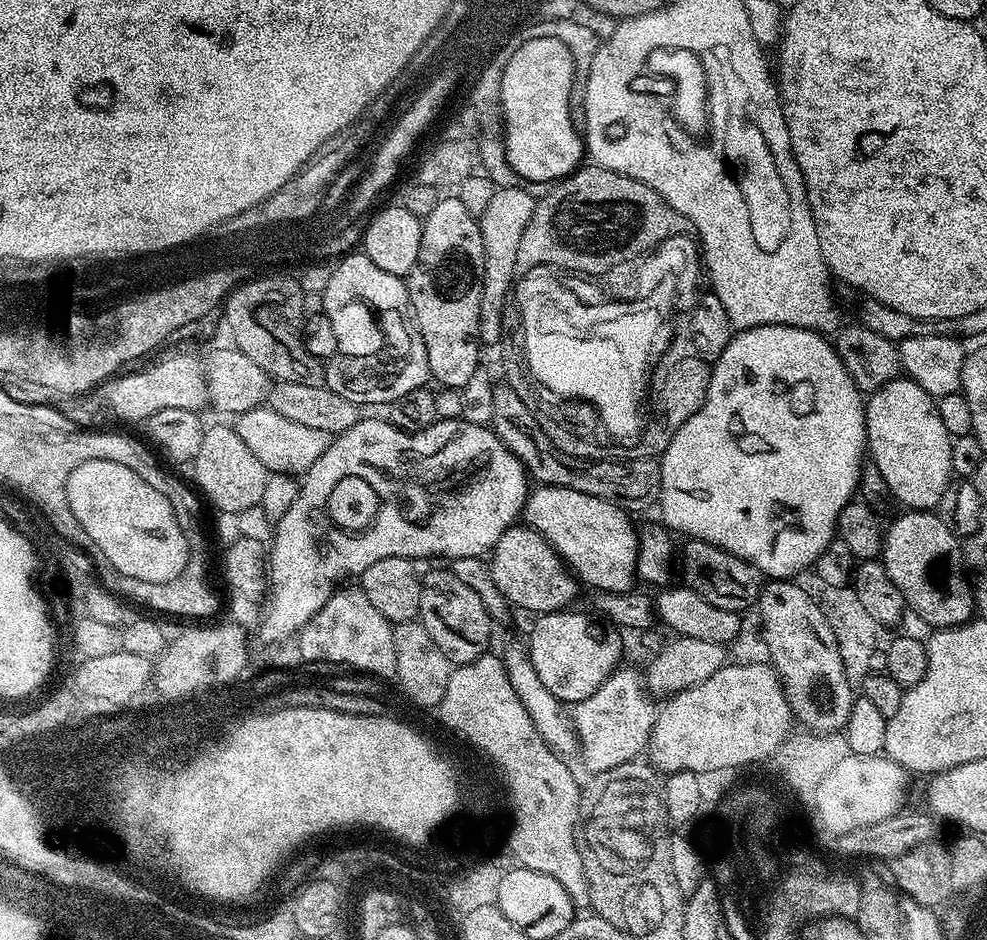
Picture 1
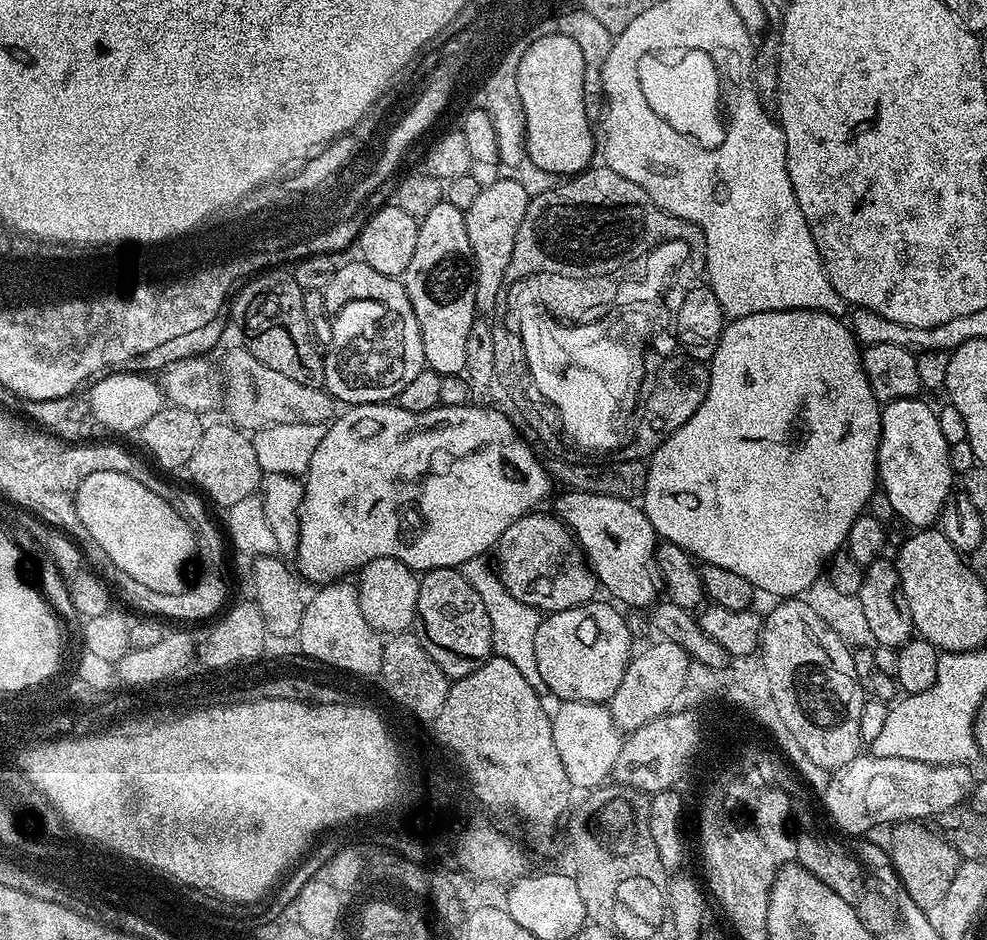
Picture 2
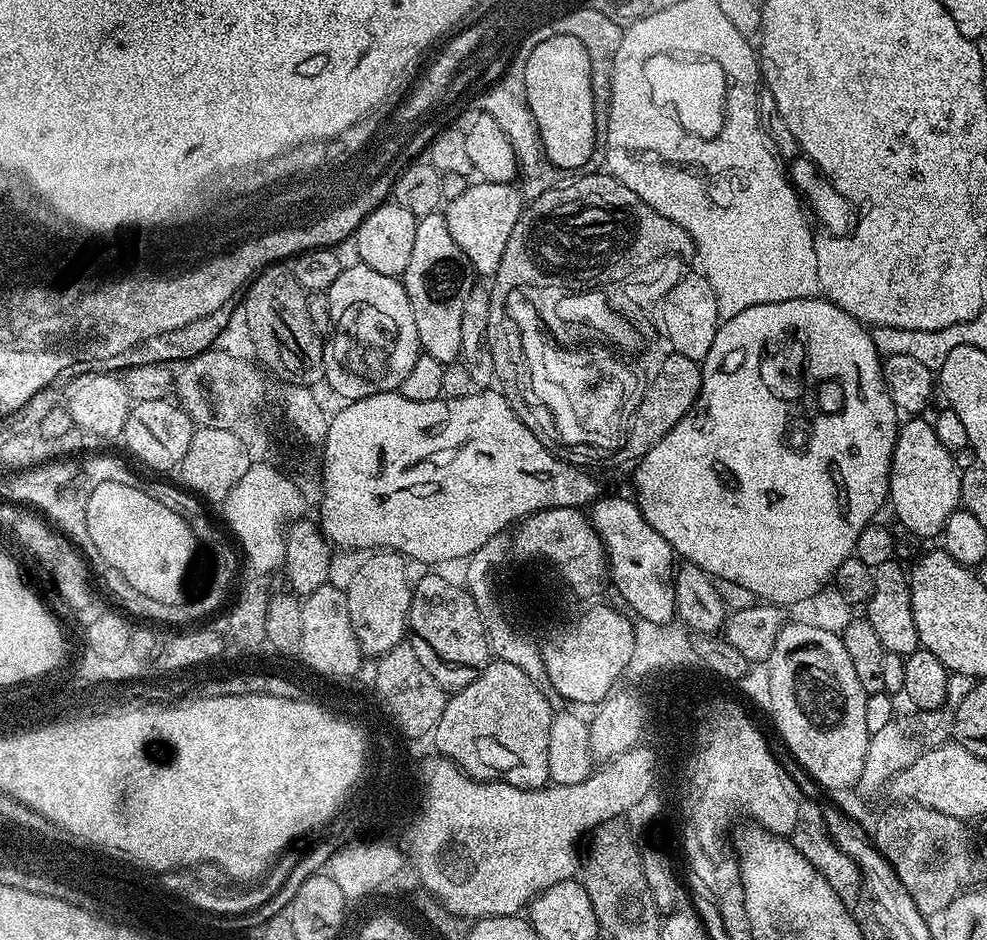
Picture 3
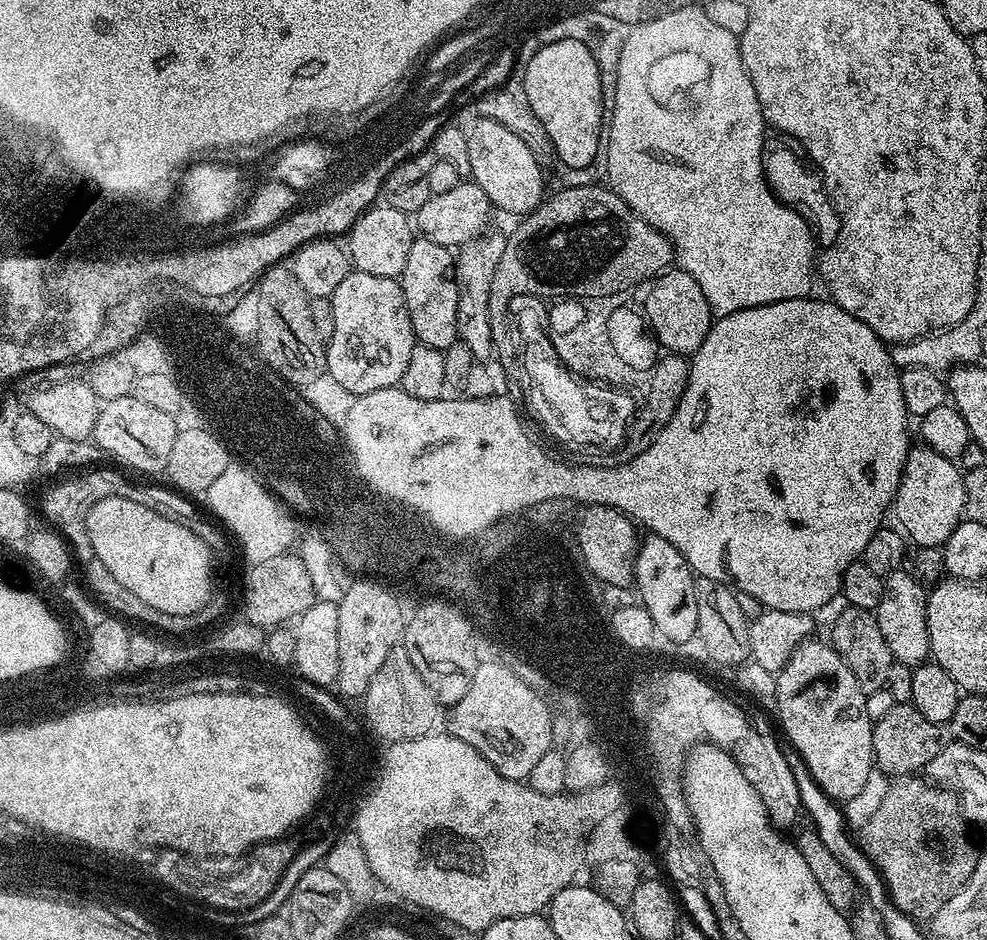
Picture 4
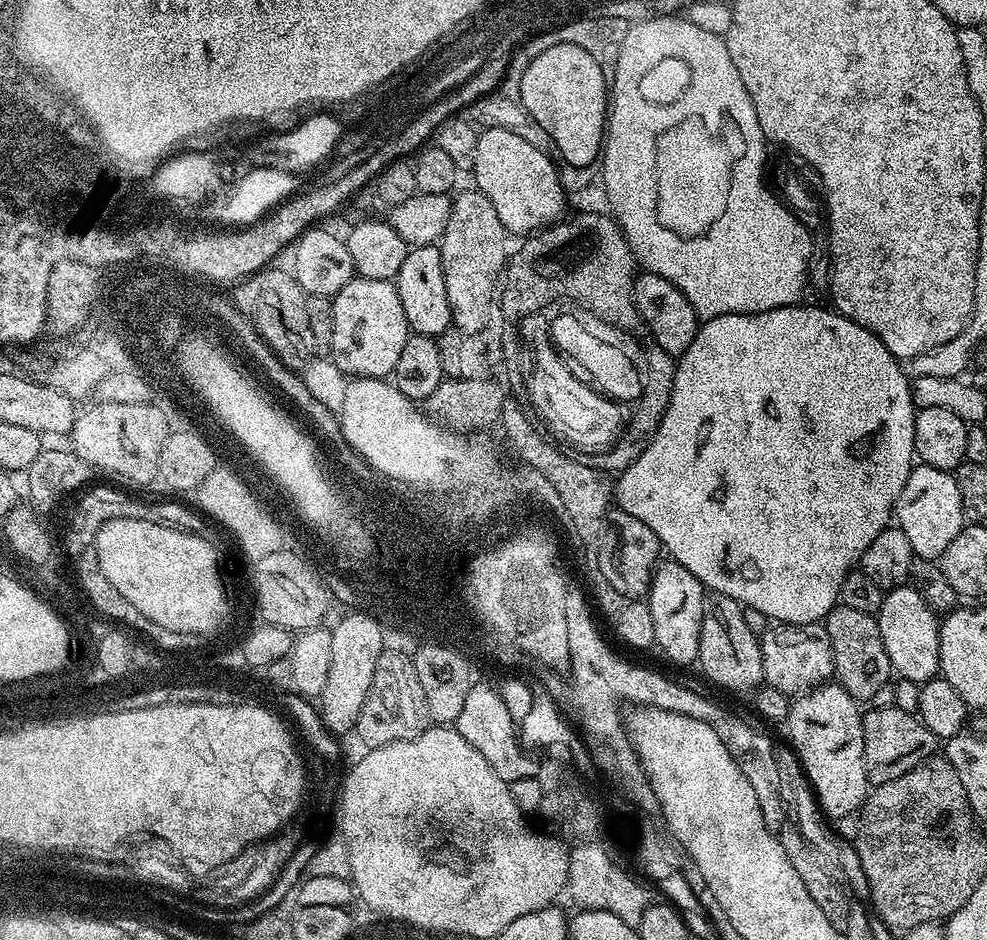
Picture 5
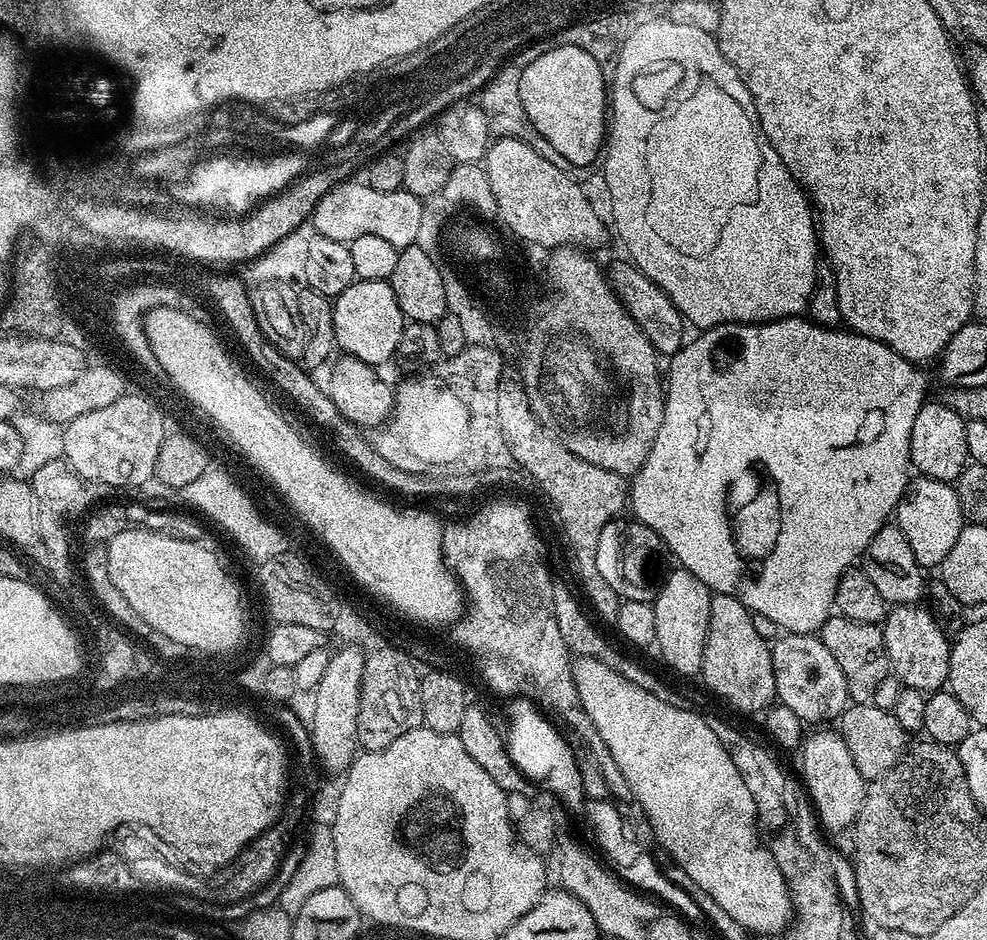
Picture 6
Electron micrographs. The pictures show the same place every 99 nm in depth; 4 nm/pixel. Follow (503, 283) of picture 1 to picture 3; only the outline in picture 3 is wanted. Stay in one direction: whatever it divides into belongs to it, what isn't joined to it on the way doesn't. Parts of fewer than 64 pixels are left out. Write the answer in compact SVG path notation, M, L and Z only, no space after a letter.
M469 183L468 189L458 194L458 198L447 201L443 213L454 242L462 246L466 258L470 258L473 269L479 275L481 272L485 278L491 278L498 270L498 262L502 262L506 242L510 242L510 234L514 234L514 226L526 207L526 200L523 200L525 197L515 183L477 183Z

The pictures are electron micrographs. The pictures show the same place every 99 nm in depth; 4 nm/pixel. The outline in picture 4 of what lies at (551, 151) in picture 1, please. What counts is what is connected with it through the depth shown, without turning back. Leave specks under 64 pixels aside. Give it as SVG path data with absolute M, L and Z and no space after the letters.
M573 40L538 48L534 58L530 58L530 66L526 66L524 93L557 158L568 168L590 167L596 155L601 155L602 129L606 124L606 97L594 54L582 42Z

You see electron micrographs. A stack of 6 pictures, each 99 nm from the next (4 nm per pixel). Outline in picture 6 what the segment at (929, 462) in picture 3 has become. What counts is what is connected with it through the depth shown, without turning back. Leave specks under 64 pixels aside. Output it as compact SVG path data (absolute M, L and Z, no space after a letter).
M917 475L909 479L908 489L896 507L894 523L902 530L902 534L906 534L906 542L910 542L910 550L914 550L914 558L920 567L936 570L946 554L950 554L966 521L956 489L949 481Z

